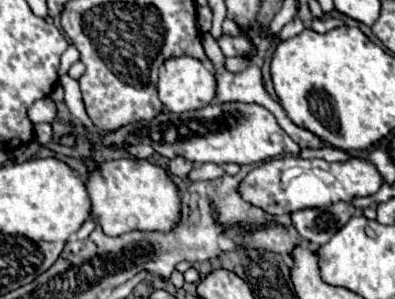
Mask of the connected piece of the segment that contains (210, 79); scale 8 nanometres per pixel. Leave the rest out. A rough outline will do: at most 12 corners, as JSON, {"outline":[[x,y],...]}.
{"outline":[[195,57],[165,59],[159,99],[183,113],[215,99],[215,75]]}

